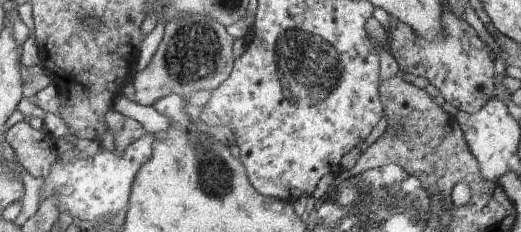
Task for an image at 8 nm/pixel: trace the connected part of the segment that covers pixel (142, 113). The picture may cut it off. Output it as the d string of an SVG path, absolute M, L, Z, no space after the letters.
M119 96L115 99L113 109L129 117L129 119L135 119L137 123L141 123L145 132L163 133L170 126L167 118L161 115L153 106L143 106L137 102L129 101L125 96Z

